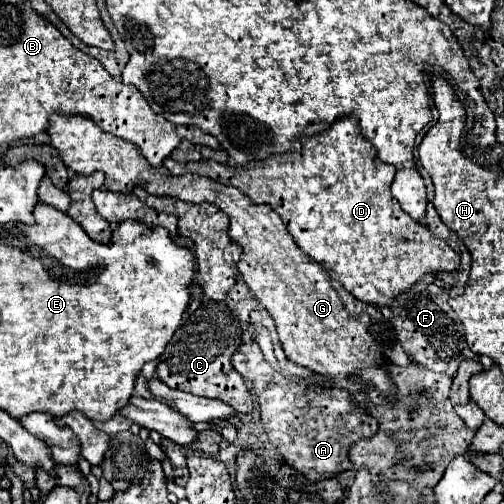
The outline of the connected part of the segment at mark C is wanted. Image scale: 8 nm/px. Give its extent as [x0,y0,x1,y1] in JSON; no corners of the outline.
[156,301,252,415]

